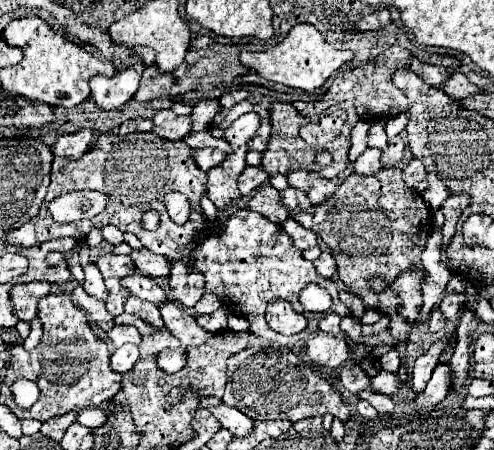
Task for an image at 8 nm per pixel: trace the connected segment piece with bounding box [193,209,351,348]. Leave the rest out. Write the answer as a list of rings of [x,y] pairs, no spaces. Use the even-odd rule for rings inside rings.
[[[247,209],[237,210],[227,220],[227,224],[221,228],[219,234],[209,236],[195,250],[193,266],[205,274],[205,290],[217,294],[223,300],[223,306],[227,306],[229,312],[243,316],[251,324],[251,328],[249,328],[251,334],[271,340],[273,346],[289,346],[289,348],[295,346],[299,340],[311,336],[317,330],[319,320],[325,316],[325,314],[307,312],[301,306],[299,292],[307,284],[315,282],[331,294],[333,306],[329,308],[329,312],[335,312],[339,316],[351,316],[351,312],[347,312],[347,308],[341,304],[335,284],[331,280],[319,278],[319,274],[313,268],[313,262],[307,262],[301,256],[301,250],[291,246],[291,240],[283,232],[283,228],[273,224],[265,216],[259,216],[257,212],[249,212]],[[223,248],[225,248],[225,252],[221,252]],[[228,248],[231,248],[231,250],[228,250]],[[279,298],[289,300],[297,312],[301,312],[305,318],[309,318],[307,330],[303,330],[301,334],[295,334],[295,336],[283,336],[283,334],[273,332],[267,326],[265,306],[273,300],[279,300]]]

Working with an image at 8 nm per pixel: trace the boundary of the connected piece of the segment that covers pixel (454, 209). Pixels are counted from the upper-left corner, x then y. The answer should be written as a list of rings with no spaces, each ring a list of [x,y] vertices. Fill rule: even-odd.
[[[455,194],[449,196],[447,202],[441,206],[441,212],[445,212],[445,226],[443,226],[443,244],[447,246],[455,234],[455,224],[461,216],[461,212],[469,206],[469,196],[467,194]]]

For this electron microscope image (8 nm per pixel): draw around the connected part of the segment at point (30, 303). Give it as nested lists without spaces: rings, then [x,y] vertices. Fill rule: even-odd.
[[[29,282],[29,284],[15,284],[11,288],[11,302],[15,308],[17,318],[35,318],[37,316],[37,302],[39,298],[49,294],[49,282]]]

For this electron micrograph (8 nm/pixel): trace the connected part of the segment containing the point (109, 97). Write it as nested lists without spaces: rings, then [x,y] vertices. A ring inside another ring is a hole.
[[[139,60],[137,64],[129,66],[123,72],[117,72],[115,76],[93,76],[91,78],[91,96],[103,110],[113,110],[123,106],[139,88],[141,74],[145,70],[145,64]]]

